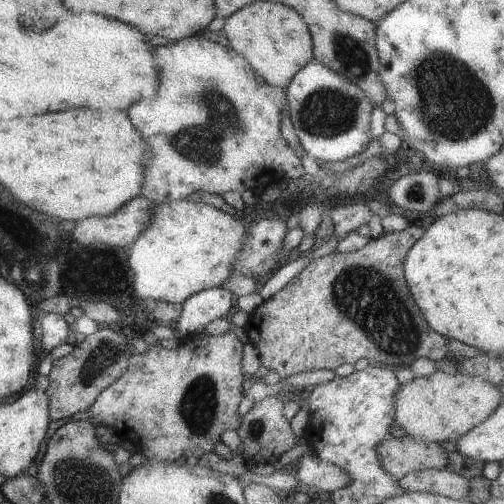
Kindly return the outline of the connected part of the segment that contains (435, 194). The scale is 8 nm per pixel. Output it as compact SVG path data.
M419 171L395 180L387 196L393 202L395 211L415 210L427 212L441 198L439 178L430 172Z

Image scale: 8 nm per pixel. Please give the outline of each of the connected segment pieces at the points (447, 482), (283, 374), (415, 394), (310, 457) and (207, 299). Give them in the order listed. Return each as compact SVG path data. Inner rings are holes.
M425 469L405 473L398 486L403 492L437 493L450 499L466 499L468 480L449 470Z
M408 225L400 231L383 232L382 236L371 238L354 252L329 253L300 266L298 273L287 284L248 314L247 322L242 326L257 351L261 372L273 370L283 379L298 372L320 368L333 370L343 363L353 365L359 358L365 358L369 364L376 362L390 368L409 367L421 357L433 362L445 358L448 339L429 328L404 279L405 255L421 238L423 231L423 227ZM375 310L379 310L379 344L375 344L375 336L371 338L377 320Z
M433 371L427 377L415 377L411 382L398 386L394 394L394 422L412 439L420 441L456 441L472 426L484 421L497 408L502 396L499 388L481 377L455 375Z
M311 450L297 458L295 480L315 491L330 493L345 486L350 479L338 466L320 461Z
M223 287L212 289L203 289L202 291L192 294L187 297L181 304L182 309L178 319L172 324L177 338L183 339L186 336L203 333L206 324L215 318L227 318L227 312L231 310L231 303L233 304L234 296Z

